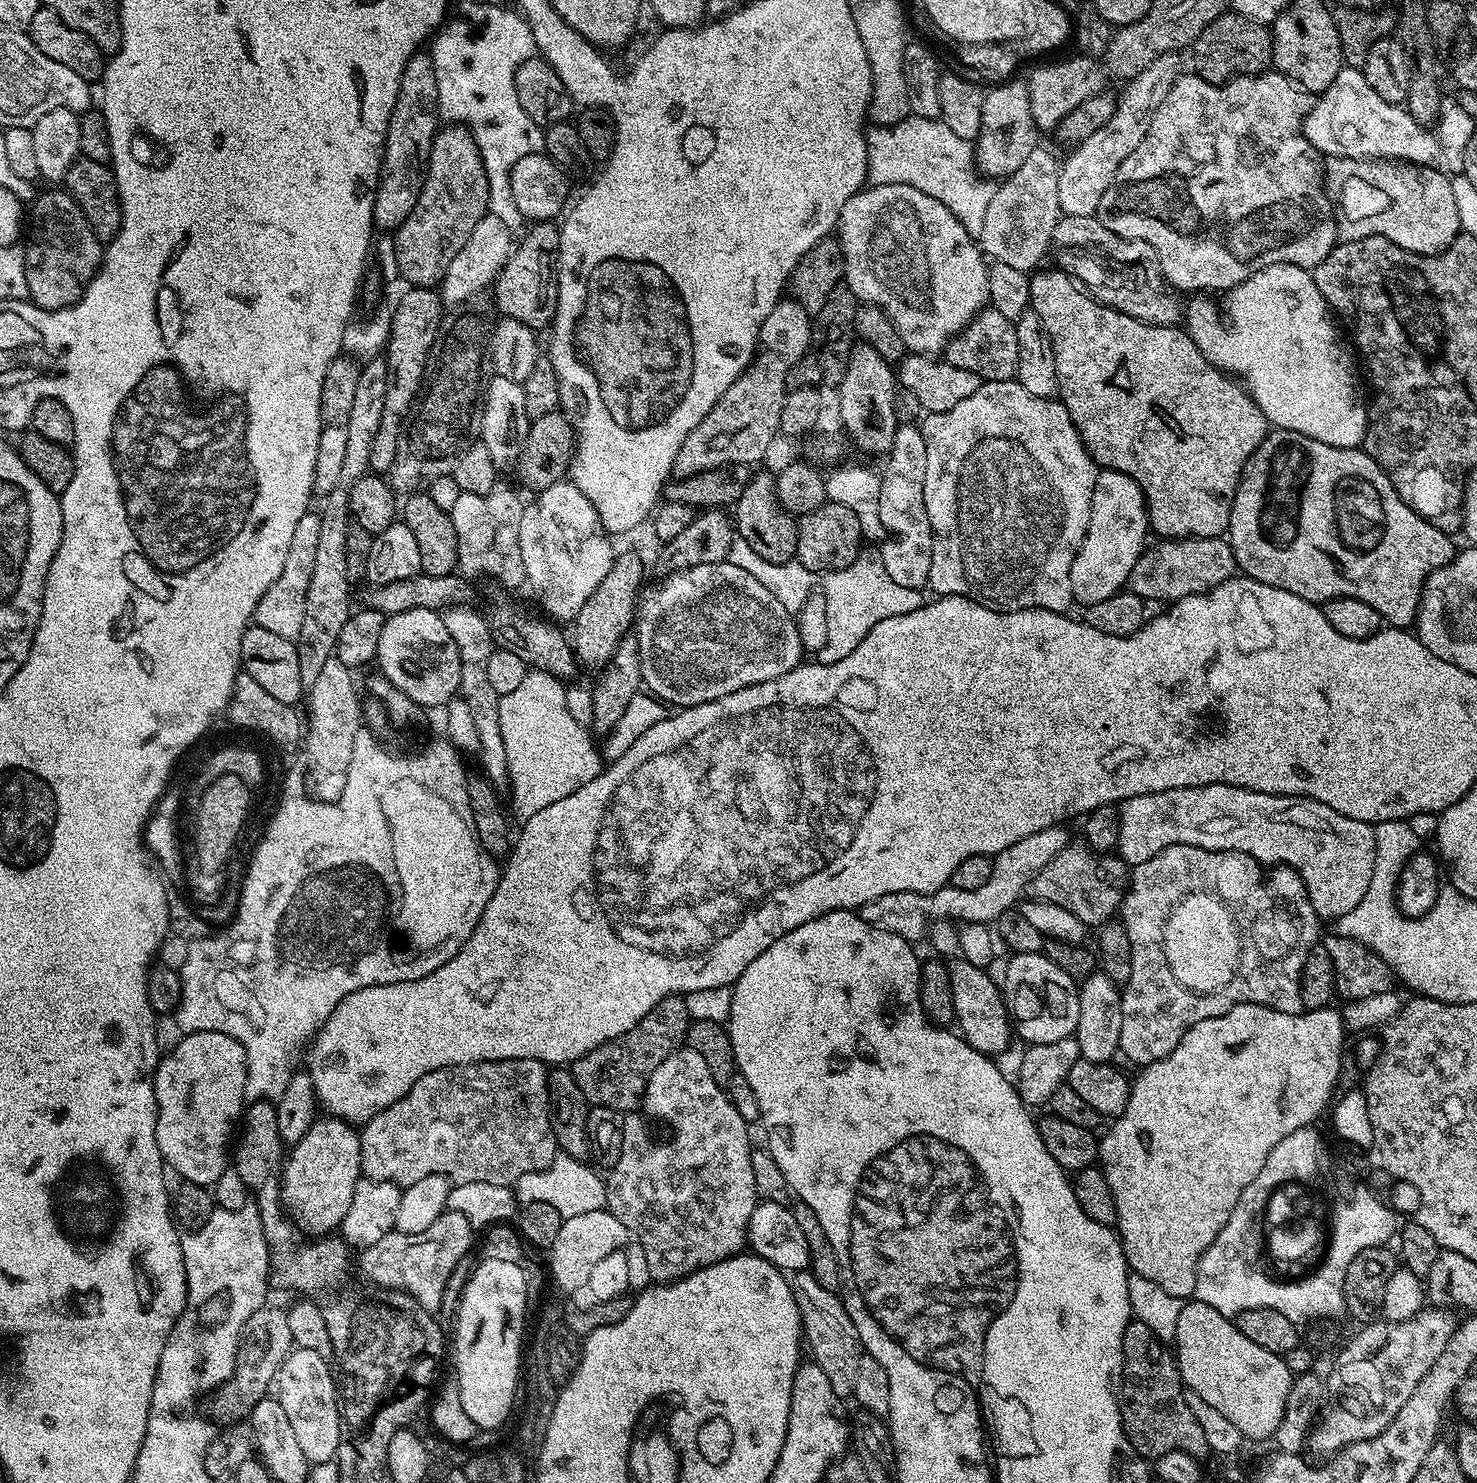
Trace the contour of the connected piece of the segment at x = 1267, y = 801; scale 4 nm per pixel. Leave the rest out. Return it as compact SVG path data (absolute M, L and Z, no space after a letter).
M1229 784L1160 790L1119 801L1116 830L1119 859L1132 866L1154 858L1164 848L1185 844L1212 851L1238 851L1252 855L1265 866L1288 865L1295 868L1308 891L1308 901L1324 922L1335 922L1340 916L1350 913L1366 894L1374 874L1375 827L1308 796L1279 796Z

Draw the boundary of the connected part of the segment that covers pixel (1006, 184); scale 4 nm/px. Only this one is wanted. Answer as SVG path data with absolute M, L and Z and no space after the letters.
M1038 146L1026 157L1026 162L1018 166L1014 175L1007 177L990 198L990 206L986 206L986 222L982 226L982 234L978 243L993 261L1002 261L1022 272L1035 271L1043 256L1048 252L1048 244L1053 243L1052 235L1062 215L1058 206L1058 178L1061 161L1055 160L1044 146Z

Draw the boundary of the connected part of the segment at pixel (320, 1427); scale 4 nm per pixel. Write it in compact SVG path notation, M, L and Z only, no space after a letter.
M293 1347L292 1353L285 1355L275 1376L274 1392L278 1397L282 1410L286 1410L286 1418L290 1420L290 1427L294 1430L294 1438L302 1448L302 1454L313 1464L331 1461L338 1450L340 1441L340 1406L338 1403L338 1384L334 1379L333 1369L326 1359L325 1353Z

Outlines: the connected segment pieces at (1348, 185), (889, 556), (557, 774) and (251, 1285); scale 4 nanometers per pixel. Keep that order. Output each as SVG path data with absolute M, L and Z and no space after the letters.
M1333 156L1323 161L1322 181L1334 204L1339 205L1334 223L1337 237L1341 241L1381 236L1402 246L1402 250L1410 250L1423 256L1434 256L1450 247L1454 238L1461 235L1457 203L1454 202L1454 193L1451 190L1452 181L1439 167L1419 168L1383 160L1355 160L1345 156Z
M901 423L894 434L891 451L884 461L877 504L887 539L879 545L878 551L886 566L886 574L890 574L898 586L923 589L928 582L932 561L932 527L924 501L926 442L923 431L917 425L915 428L912 424Z
M530 670L517 689L499 700L499 726L506 748L510 793L521 821L566 798L602 770L601 755L597 747L595 750L589 731L584 730L570 710L560 684L563 683L557 676Z
M245 1202L238 1209L213 1207L207 1222L196 1232L189 1232L181 1239L180 1249L184 1251L188 1297L162 1350L160 1364L156 1367L156 1384L152 1387L152 1395L156 1398L200 1396L211 1388L219 1389L235 1370L241 1332L247 1320L266 1304L264 1291L270 1288L266 1279L270 1272L270 1249L268 1241L264 1239L262 1218L255 1203Z

